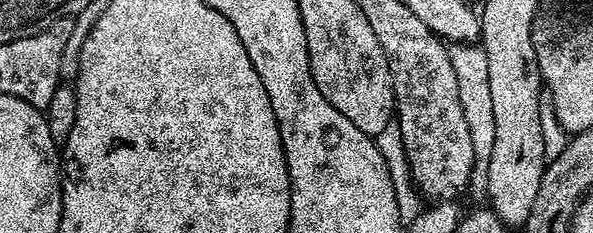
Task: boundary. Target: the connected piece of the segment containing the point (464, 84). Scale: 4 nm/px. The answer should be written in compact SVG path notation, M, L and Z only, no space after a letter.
M453 44L449 47L448 54L456 75L460 106L472 139L474 166L469 175L468 197L470 196L473 205L482 206L489 199L488 162L491 161L492 147L496 140L496 117L493 113L492 93L489 91L488 58L478 44Z

